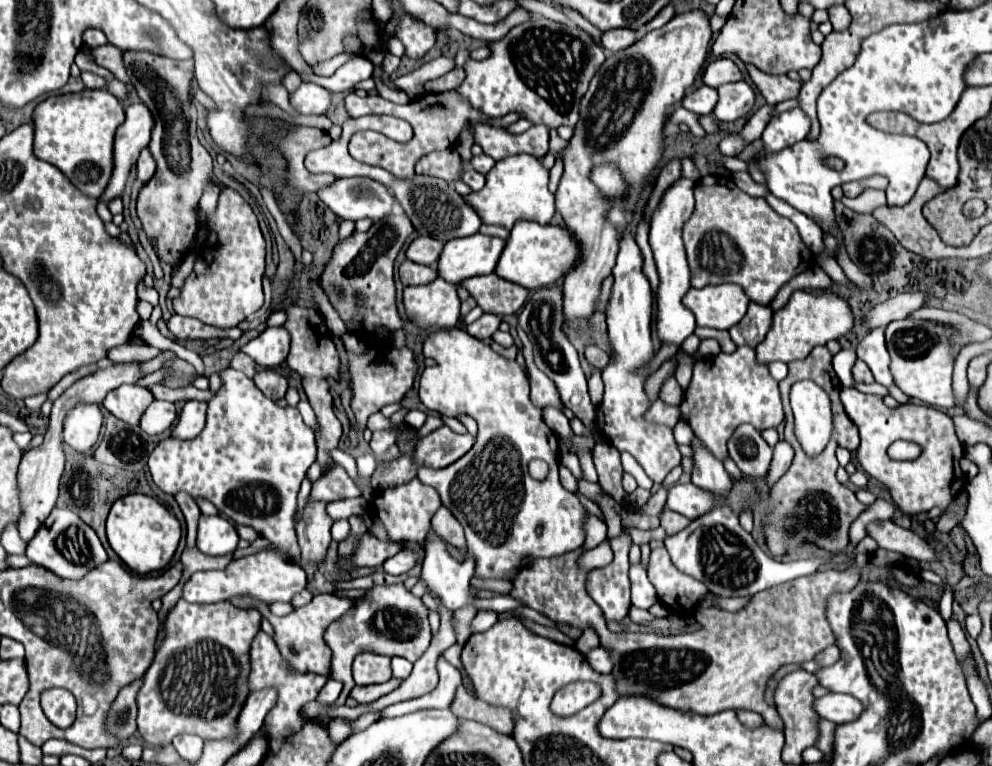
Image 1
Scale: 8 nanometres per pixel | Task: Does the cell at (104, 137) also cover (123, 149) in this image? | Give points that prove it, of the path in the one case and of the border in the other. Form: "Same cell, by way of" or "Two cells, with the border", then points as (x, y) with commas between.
Two cells, with the border (99, 200), (104, 190), (108, 187), (110, 178), (112, 178), (112, 172), (114, 171), (114, 140), (118, 128), (124, 123), (125, 107)

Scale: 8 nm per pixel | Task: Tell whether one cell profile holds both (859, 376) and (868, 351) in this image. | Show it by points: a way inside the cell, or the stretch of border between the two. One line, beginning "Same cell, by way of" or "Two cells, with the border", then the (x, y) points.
Two cells, with the border (857, 359), (863, 360), (868, 365), (868, 368), (870, 368), (872, 374), (874, 375), (875, 381)

